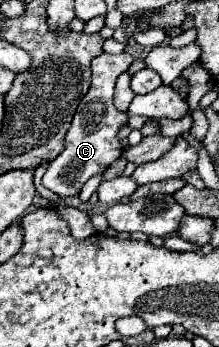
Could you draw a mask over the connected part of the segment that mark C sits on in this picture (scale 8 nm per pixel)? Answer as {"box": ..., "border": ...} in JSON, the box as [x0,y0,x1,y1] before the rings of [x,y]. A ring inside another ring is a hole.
{"box":[43,52,133,198],"border":[[[103,52],[101,56],[93,58],[91,62],[91,88],[87,96],[79,102],[79,108],[73,116],[71,128],[65,136],[65,150],[51,160],[45,176],[43,176],[43,186],[55,192],[61,198],[67,196],[77,196],[81,192],[81,186],[95,174],[103,174],[103,170],[115,162],[121,156],[121,142],[117,138],[117,130],[127,122],[127,114],[115,110],[113,106],[113,92],[115,92],[115,82],[119,74],[123,74],[133,62],[133,56],[129,52],[121,54],[107,54]]]}

